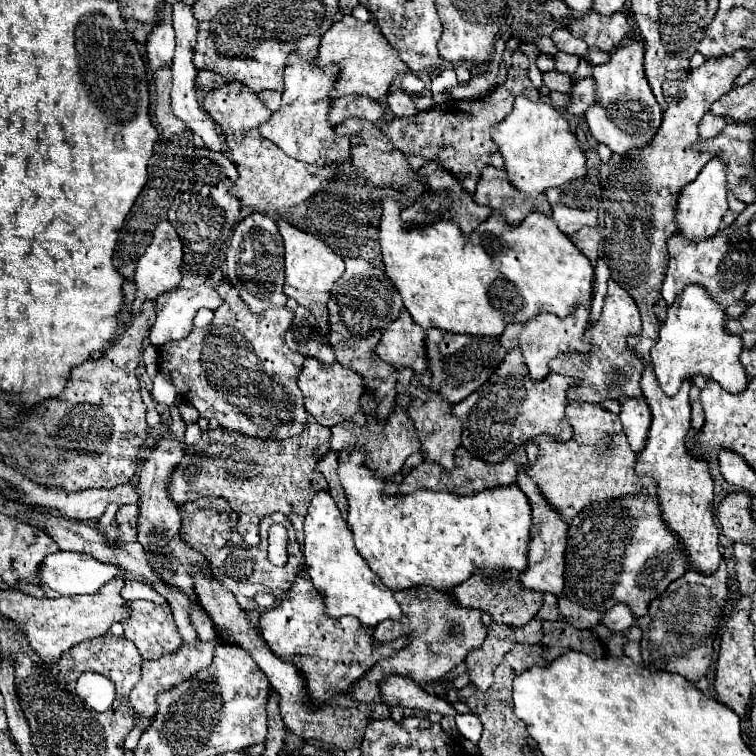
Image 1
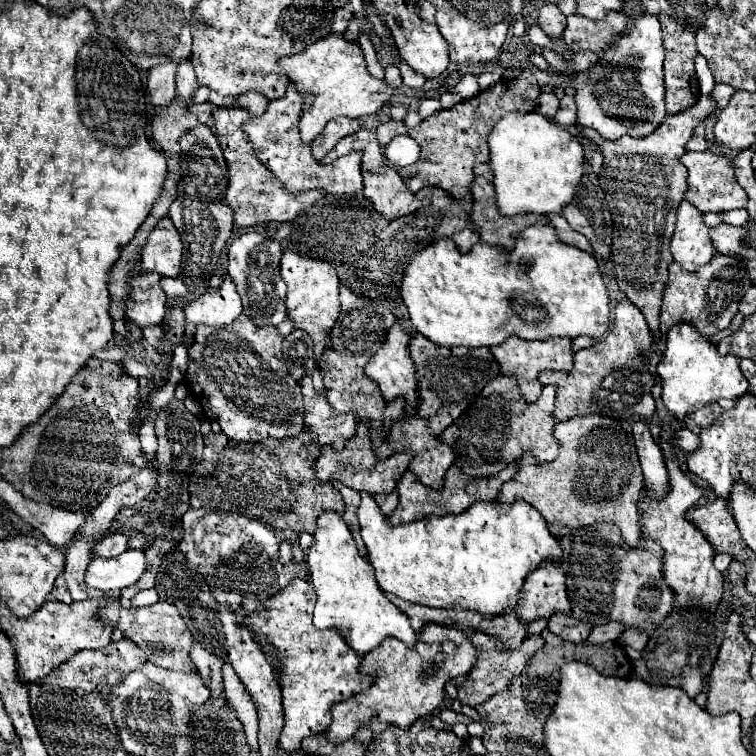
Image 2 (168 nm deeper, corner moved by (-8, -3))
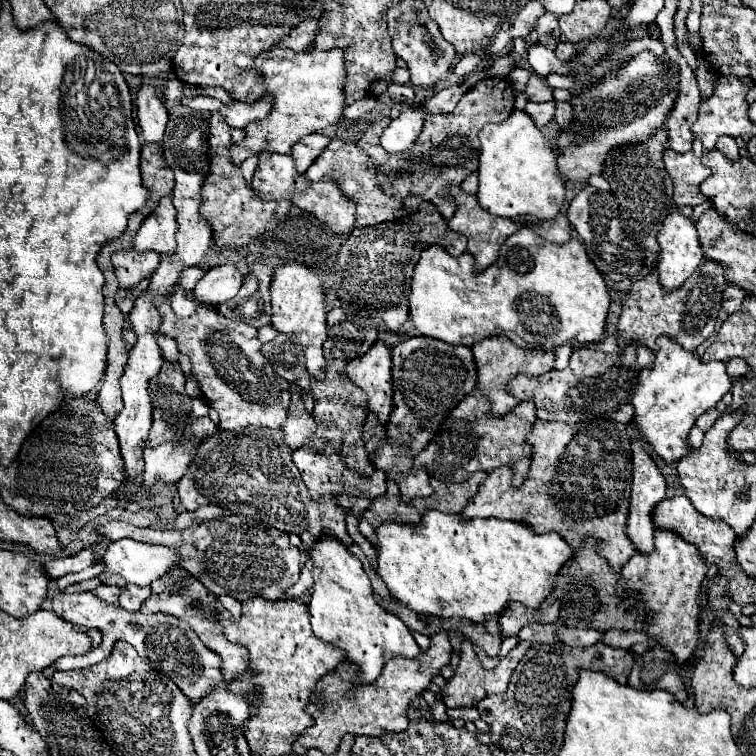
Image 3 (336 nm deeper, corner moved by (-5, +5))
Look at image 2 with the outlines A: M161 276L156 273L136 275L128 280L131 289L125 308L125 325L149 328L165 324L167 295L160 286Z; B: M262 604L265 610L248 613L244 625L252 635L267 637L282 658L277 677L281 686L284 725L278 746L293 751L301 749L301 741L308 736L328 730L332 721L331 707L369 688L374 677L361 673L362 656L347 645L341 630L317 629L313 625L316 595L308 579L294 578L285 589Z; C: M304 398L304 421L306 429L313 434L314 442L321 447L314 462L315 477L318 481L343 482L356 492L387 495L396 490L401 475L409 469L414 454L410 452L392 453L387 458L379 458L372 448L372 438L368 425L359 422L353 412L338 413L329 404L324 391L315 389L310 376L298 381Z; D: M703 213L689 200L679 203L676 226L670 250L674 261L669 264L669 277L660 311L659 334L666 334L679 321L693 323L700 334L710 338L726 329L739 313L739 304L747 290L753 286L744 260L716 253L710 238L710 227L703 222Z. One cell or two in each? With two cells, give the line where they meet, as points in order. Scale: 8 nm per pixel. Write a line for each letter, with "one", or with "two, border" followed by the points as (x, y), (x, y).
A: one
B: one
C: two, border (359, 422), (356, 425), (354, 435), (341, 449), (335, 449), (328, 444), (321, 447)
D: two, border (715, 252), (707, 263), (699, 265), (693, 270), (685, 269), (674, 261)

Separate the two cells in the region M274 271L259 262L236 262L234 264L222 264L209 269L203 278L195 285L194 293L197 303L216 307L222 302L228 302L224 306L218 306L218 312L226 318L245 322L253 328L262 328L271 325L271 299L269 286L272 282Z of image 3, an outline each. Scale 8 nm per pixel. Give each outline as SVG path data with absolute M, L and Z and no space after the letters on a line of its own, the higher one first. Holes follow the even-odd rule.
M241 261L209 269L193 290L197 303L216 307L235 298L245 279L251 275L249 265Z
M252 262L249 267L251 275L245 279L239 293L228 304L218 306L218 312L221 316L259 329L271 325L269 286L274 271L259 262Z

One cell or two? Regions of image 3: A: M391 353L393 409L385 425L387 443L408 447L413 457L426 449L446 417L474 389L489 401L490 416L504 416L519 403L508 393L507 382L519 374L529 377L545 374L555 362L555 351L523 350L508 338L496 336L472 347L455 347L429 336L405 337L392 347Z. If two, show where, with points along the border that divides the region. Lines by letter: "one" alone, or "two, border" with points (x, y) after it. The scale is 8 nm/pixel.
A: two, border (471, 347), (473, 361), (476, 365), (475, 388)

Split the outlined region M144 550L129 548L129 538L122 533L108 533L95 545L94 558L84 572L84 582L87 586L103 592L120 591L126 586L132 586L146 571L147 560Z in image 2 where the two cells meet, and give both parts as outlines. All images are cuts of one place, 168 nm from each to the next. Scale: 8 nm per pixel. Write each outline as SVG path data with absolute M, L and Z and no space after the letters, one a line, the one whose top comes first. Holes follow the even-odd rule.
M108 533L95 545L94 556L110 558L129 550L129 538L122 533Z
M129 549L117 556L94 556L84 572L87 586L103 592L132 586L146 571L144 550Z

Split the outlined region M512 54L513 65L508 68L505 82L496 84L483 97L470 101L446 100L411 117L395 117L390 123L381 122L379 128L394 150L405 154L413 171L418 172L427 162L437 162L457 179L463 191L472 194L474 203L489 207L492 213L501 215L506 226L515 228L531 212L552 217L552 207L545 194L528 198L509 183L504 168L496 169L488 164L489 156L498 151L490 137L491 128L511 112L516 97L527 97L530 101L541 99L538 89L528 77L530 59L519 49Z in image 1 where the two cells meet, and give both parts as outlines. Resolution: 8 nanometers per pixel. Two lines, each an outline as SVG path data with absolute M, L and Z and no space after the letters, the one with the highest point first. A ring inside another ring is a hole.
M519 49L512 54L513 65L508 68L505 82L496 84L483 97L470 101L446 100L411 117L395 117L390 123L379 123L382 134L389 139L394 150L405 154L413 171L418 172L427 162L437 162L457 179L463 191L469 194L476 191L481 170L488 165L489 156L498 151L490 137L491 128L511 112L517 96L527 97L530 101L541 99L528 77L530 59Z
M489 164L481 170L476 191L472 194L472 198L474 203L487 206L492 210L492 213L501 215L506 226L511 228L520 226L520 223L522 223L525 217L531 212L538 212L539 214L546 215L546 217L552 217L552 207L551 204L548 203L545 194L541 194L536 198L528 198L509 183L504 168L496 169L496 167L492 167Z

